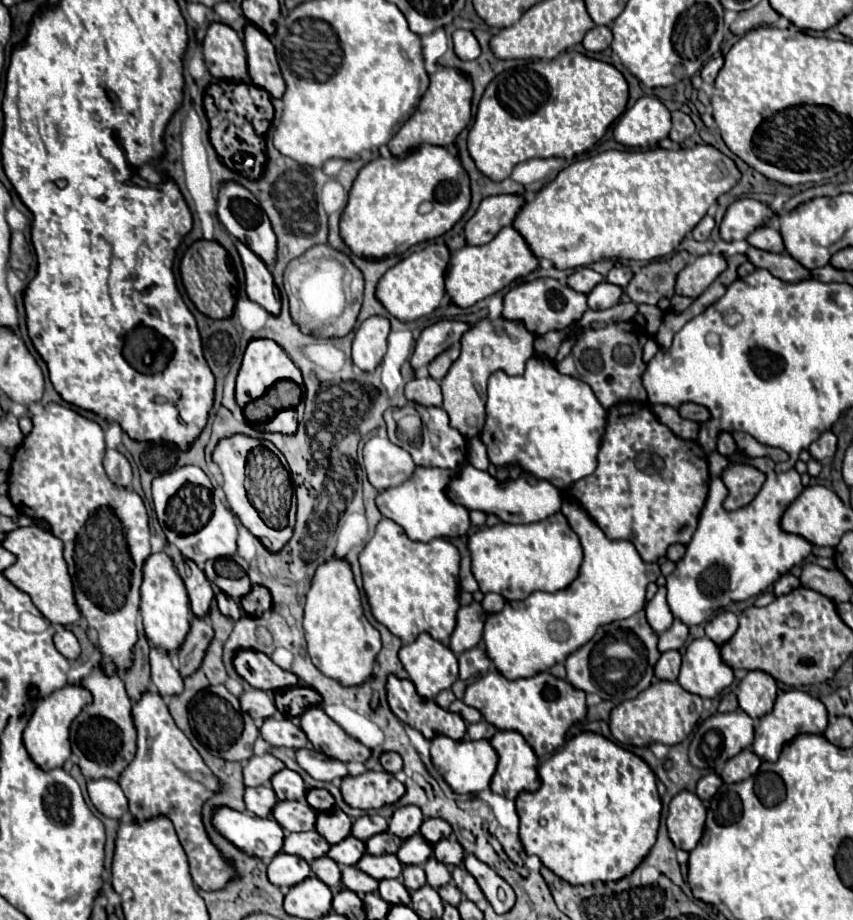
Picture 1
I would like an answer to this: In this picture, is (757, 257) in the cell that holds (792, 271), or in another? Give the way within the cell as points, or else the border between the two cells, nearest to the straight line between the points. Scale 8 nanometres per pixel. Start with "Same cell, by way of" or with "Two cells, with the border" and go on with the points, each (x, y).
Same cell, by way of (759, 263)

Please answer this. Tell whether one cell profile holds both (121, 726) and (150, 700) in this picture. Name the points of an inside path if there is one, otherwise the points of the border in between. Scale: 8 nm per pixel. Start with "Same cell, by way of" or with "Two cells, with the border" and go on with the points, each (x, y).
Two cells, with the border (118, 781), (120, 774), (128, 767), (128, 764), (132, 762), (137, 750), (137, 732), (136, 728), (134, 728), (131, 713), (133, 702)

